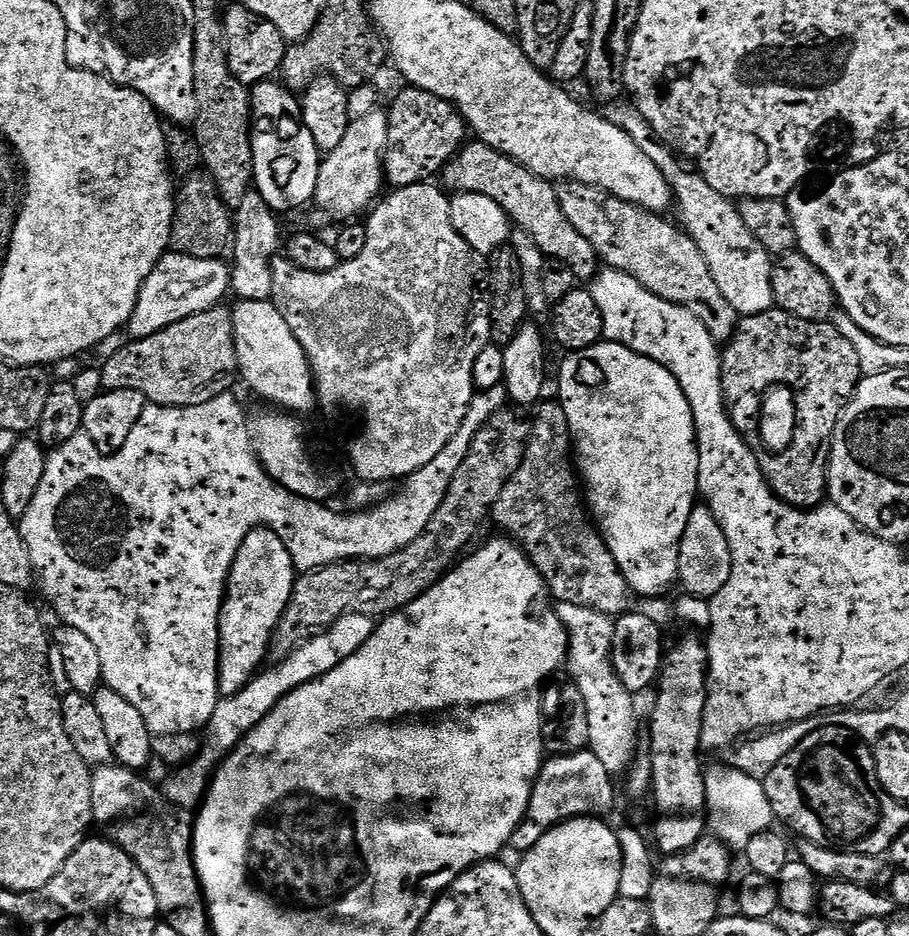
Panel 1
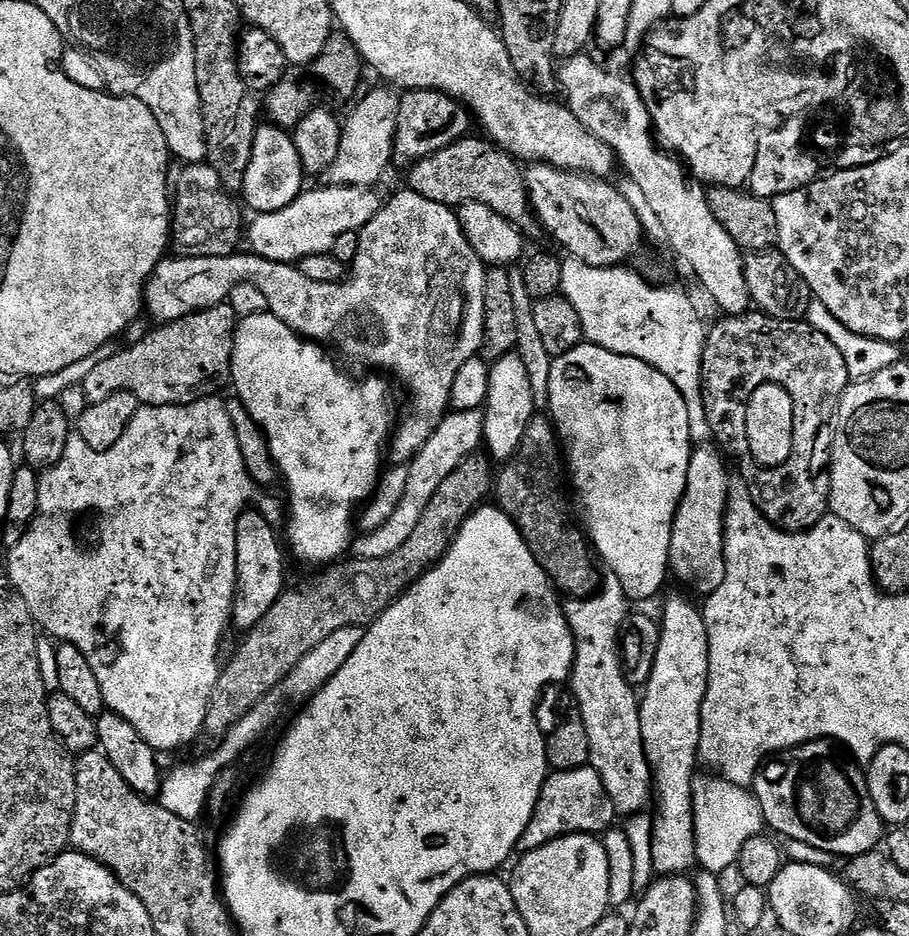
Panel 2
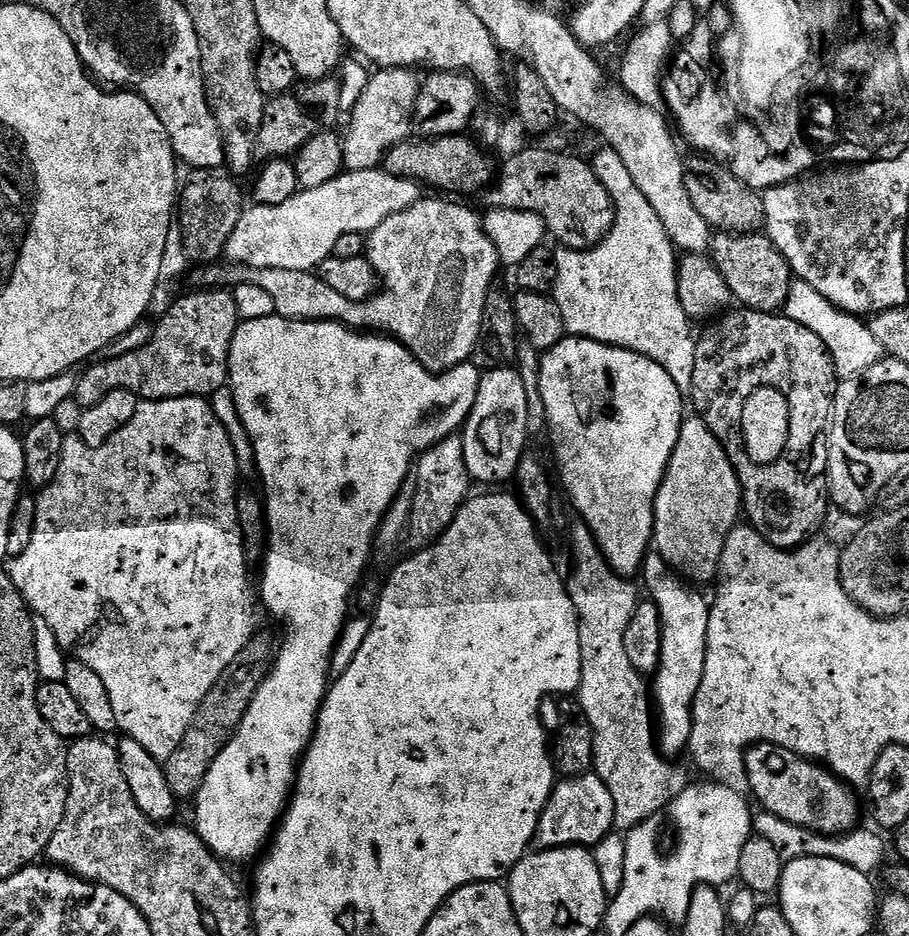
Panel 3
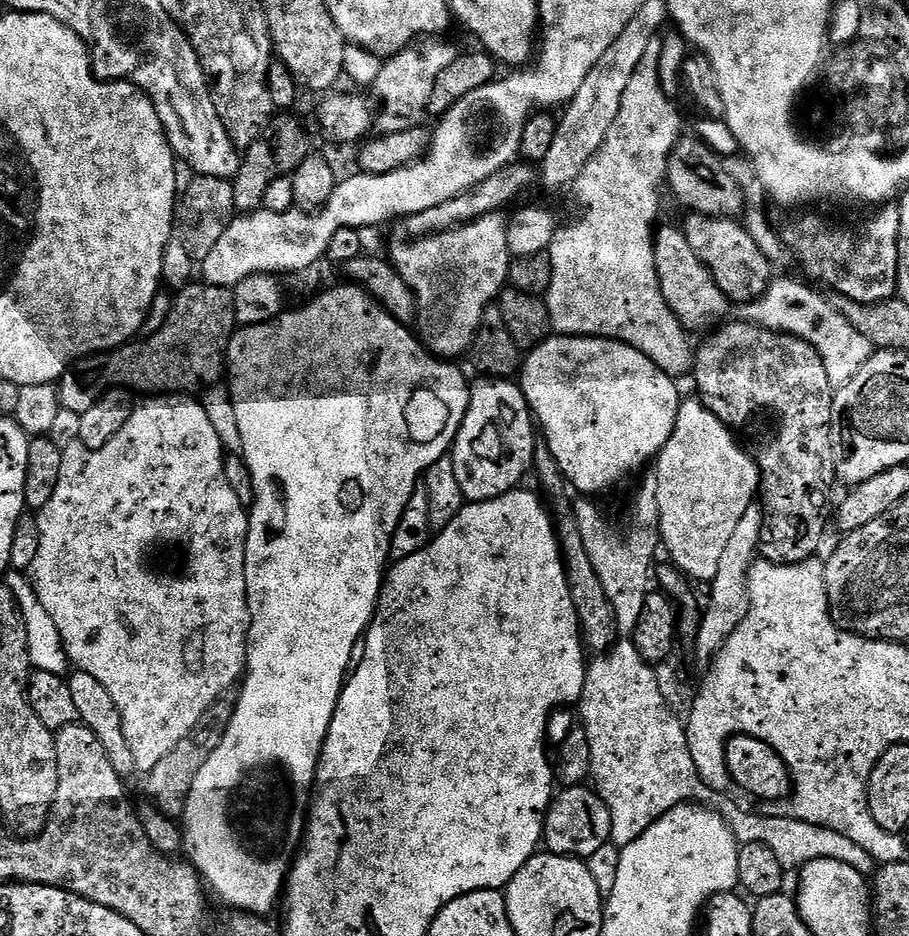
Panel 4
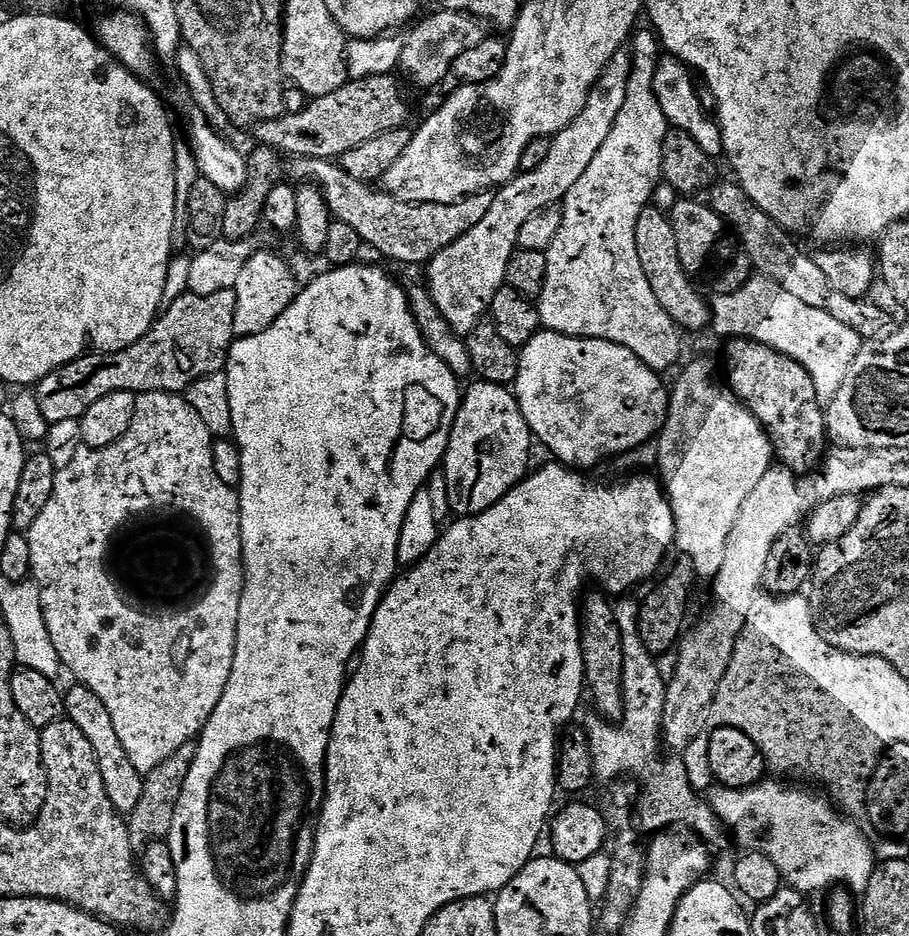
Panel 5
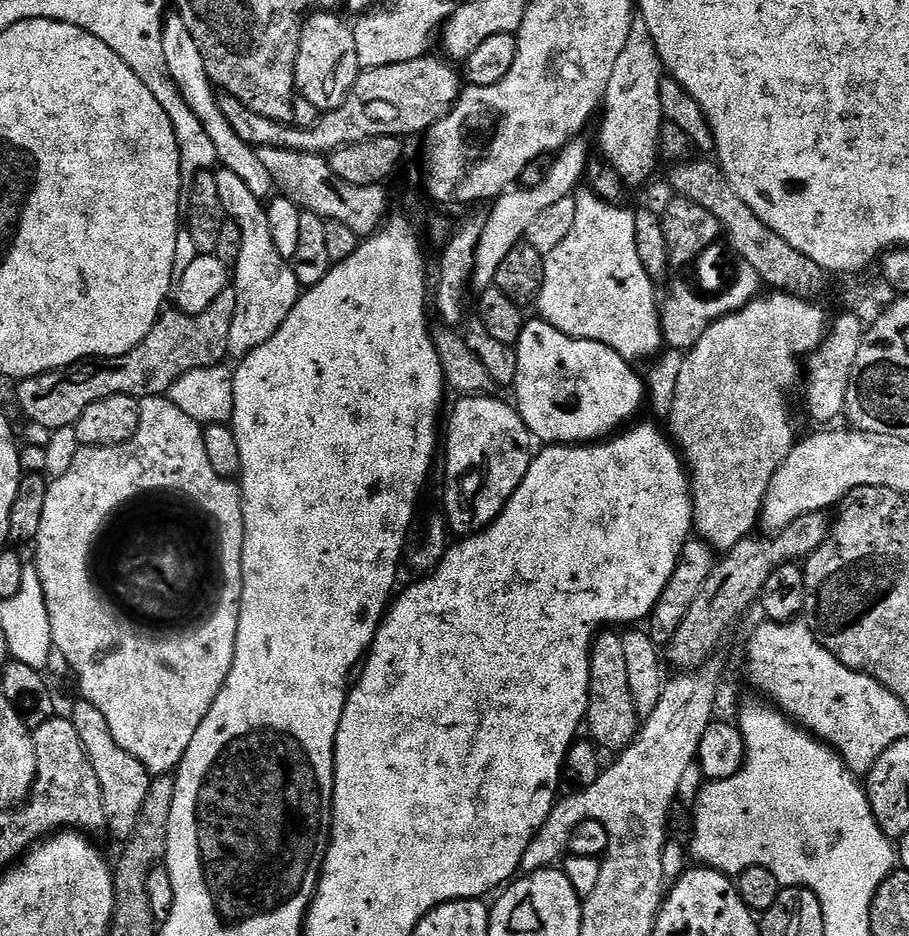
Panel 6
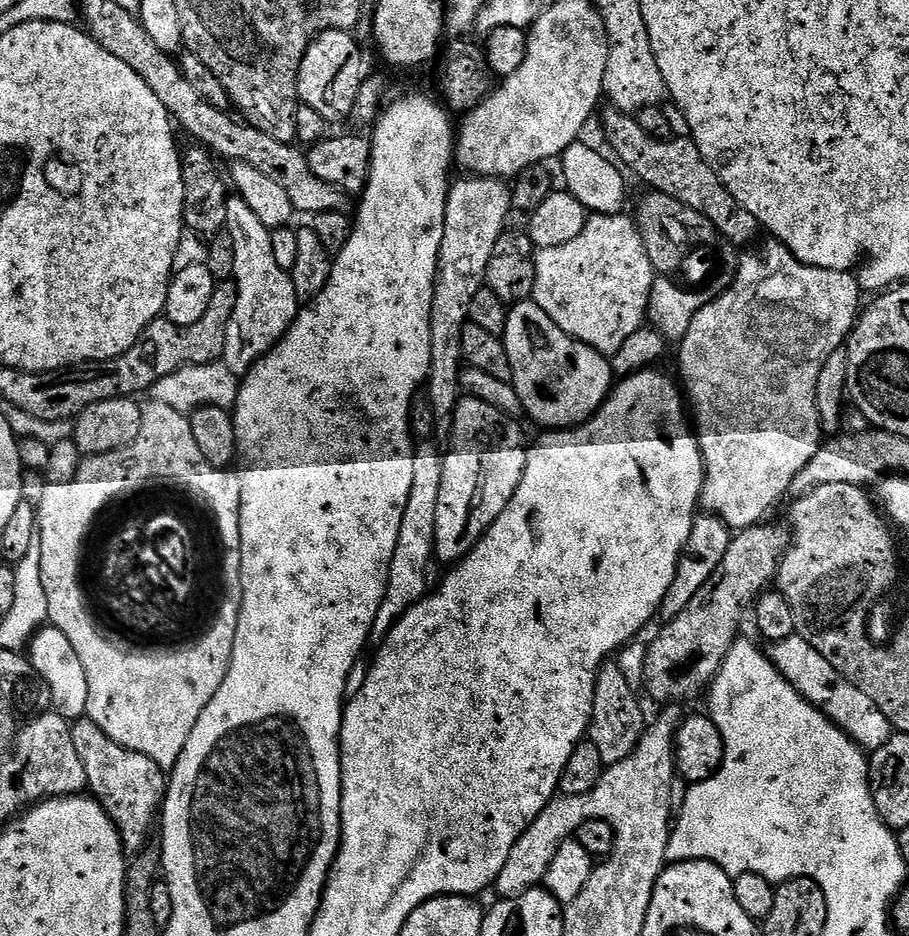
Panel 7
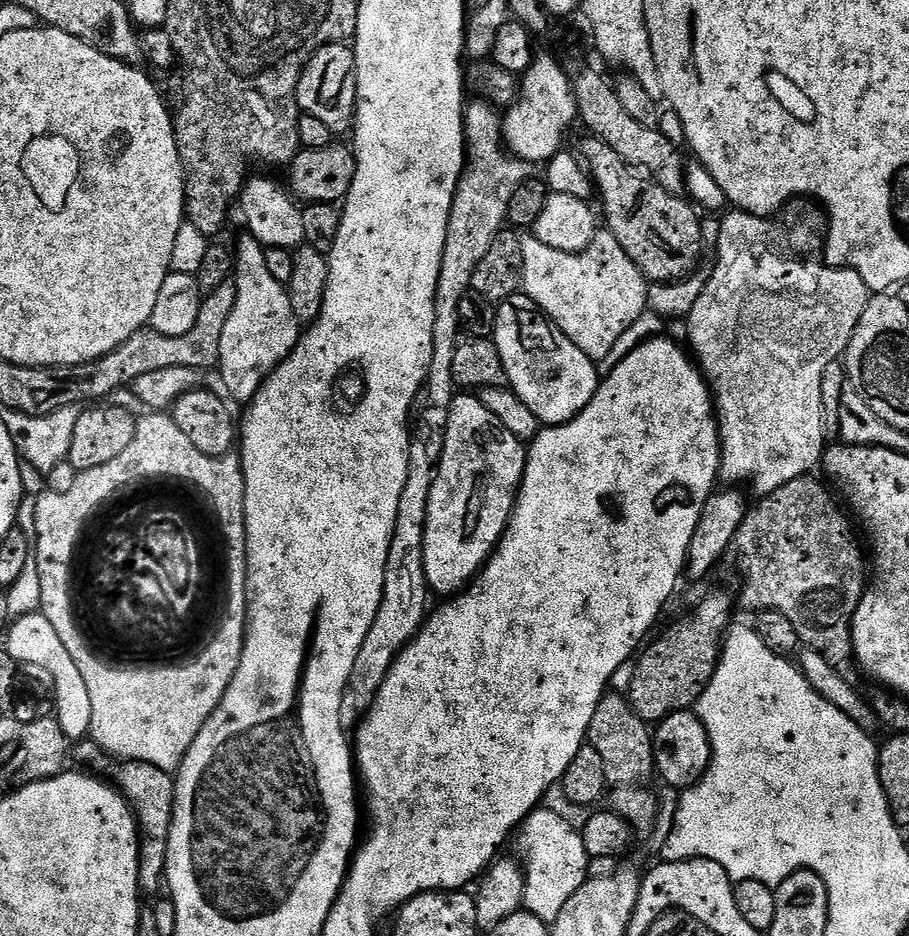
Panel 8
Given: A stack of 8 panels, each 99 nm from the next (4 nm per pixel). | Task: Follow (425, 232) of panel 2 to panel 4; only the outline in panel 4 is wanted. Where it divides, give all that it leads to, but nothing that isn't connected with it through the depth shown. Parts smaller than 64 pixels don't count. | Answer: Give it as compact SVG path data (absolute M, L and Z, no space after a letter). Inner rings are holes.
M492 212L489 216L480 216L468 224L437 232L435 236L421 236L409 239L409 244L396 244L392 248L390 263L401 275L405 284L413 291L417 301L418 332L421 341L429 352L437 358L456 358L469 351L472 341L480 331L489 311L488 303L495 301L508 284L508 269L514 259L508 251L507 215Z

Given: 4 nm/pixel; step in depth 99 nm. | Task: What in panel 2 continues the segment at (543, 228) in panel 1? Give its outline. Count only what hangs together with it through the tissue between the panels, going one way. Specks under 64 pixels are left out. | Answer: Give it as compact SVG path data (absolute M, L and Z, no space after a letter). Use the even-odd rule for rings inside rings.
M469 134L463 140L446 146L446 150L438 150L438 154L430 154L415 161L409 168L412 169L408 172L407 187L434 202L449 206L482 202L524 230L528 230L532 220L534 222L534 209L528 195L525 169L515 156L487 138L479 140L475 134Z

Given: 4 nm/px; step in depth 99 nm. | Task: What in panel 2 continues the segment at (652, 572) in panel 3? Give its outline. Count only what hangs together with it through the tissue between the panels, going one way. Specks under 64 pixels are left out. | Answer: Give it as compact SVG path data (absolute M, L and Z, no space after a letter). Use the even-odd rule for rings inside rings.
M682 596L667 602L660 625L658 654L640 698L644 752L654 773L658 806L652 856L659 875L685 875L697 863L693 786L700 762L701 708L709 680L709 632L703 609Z

